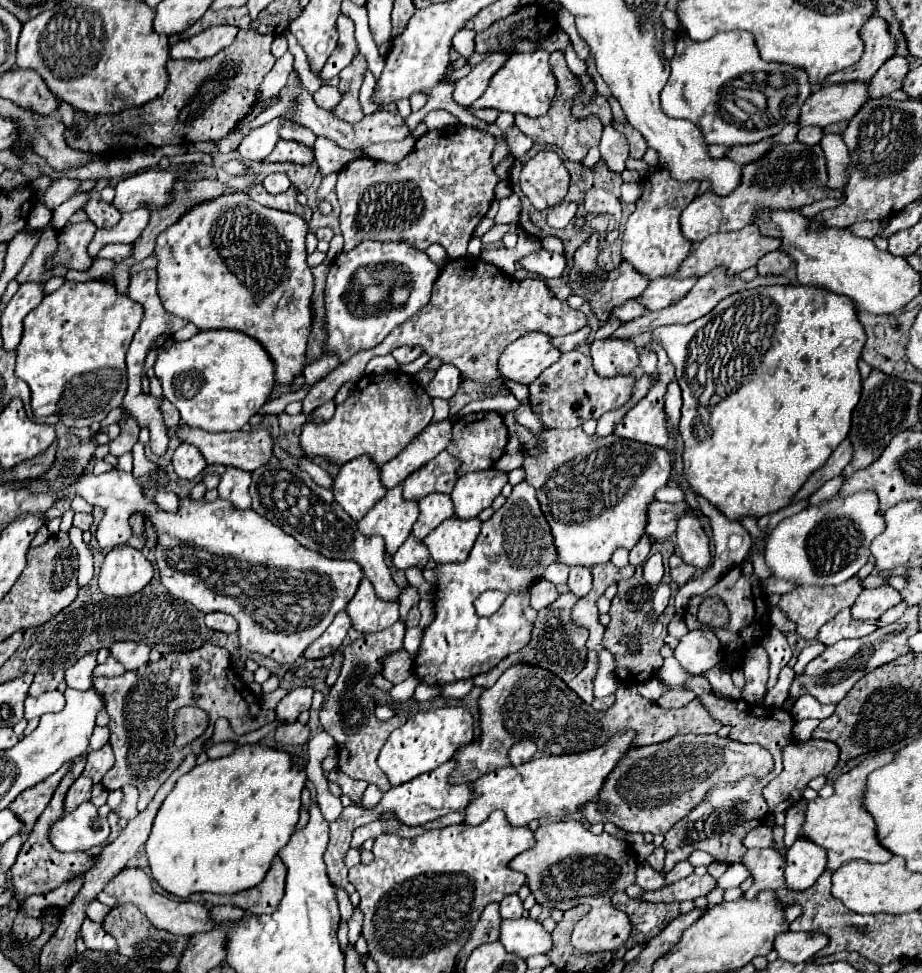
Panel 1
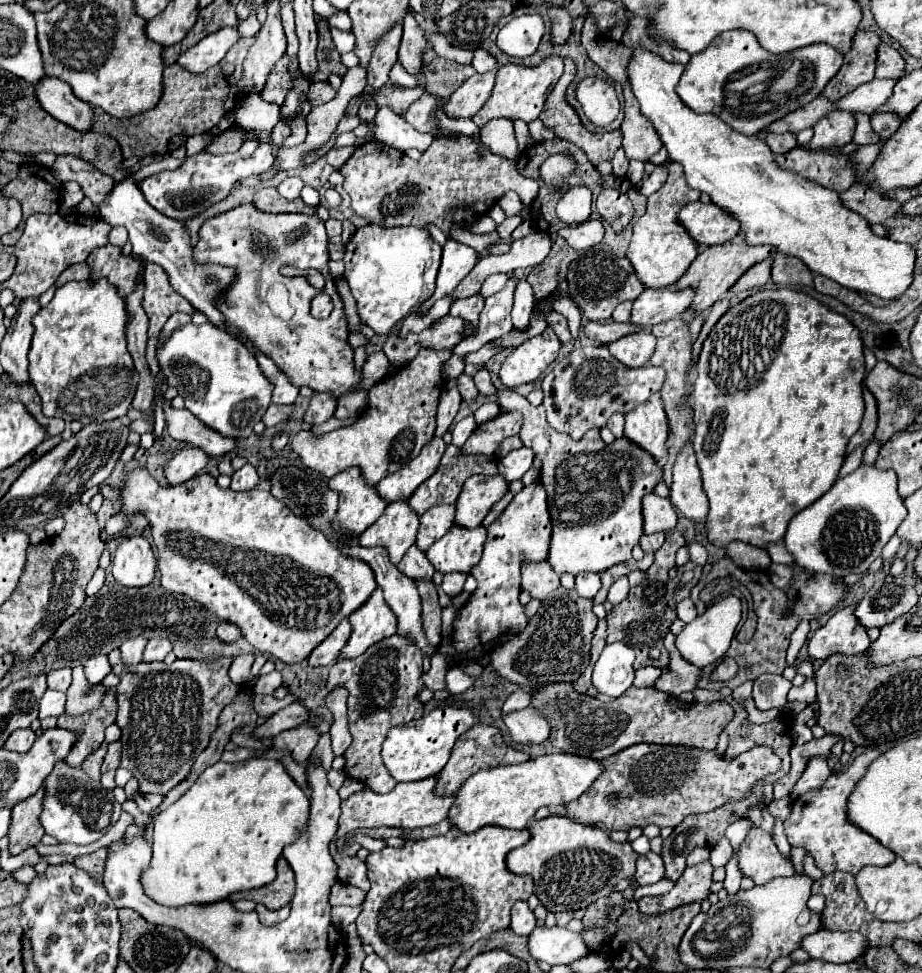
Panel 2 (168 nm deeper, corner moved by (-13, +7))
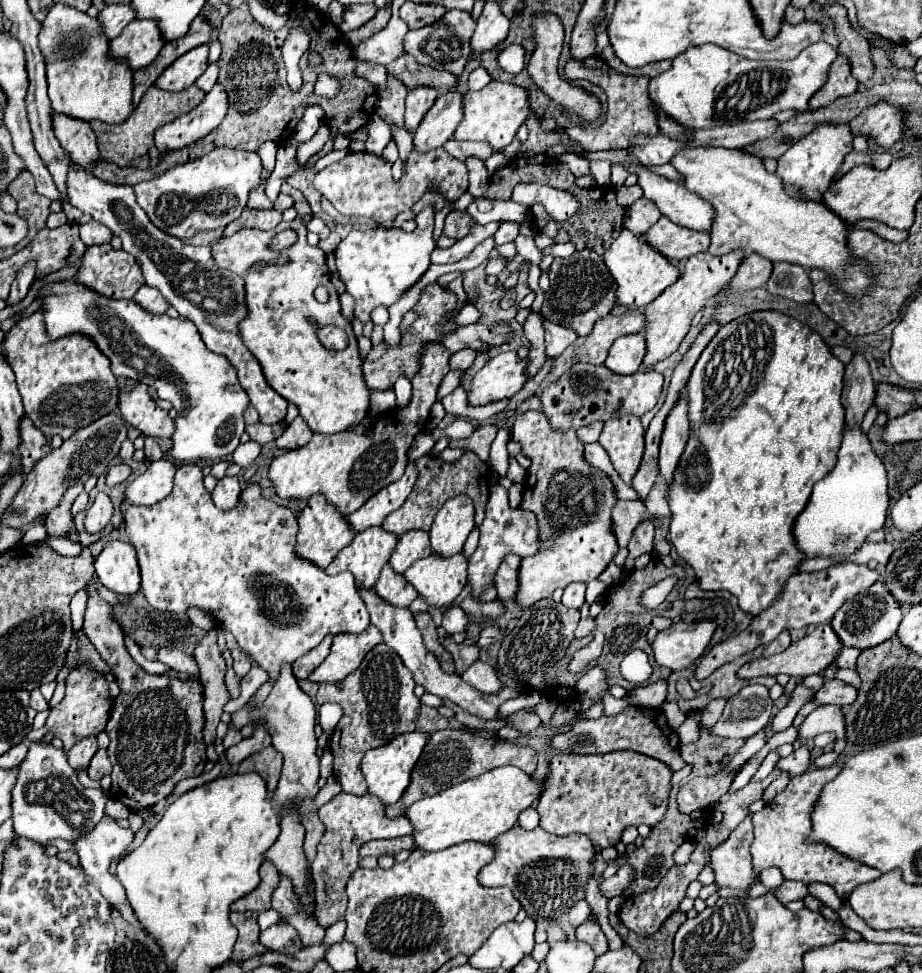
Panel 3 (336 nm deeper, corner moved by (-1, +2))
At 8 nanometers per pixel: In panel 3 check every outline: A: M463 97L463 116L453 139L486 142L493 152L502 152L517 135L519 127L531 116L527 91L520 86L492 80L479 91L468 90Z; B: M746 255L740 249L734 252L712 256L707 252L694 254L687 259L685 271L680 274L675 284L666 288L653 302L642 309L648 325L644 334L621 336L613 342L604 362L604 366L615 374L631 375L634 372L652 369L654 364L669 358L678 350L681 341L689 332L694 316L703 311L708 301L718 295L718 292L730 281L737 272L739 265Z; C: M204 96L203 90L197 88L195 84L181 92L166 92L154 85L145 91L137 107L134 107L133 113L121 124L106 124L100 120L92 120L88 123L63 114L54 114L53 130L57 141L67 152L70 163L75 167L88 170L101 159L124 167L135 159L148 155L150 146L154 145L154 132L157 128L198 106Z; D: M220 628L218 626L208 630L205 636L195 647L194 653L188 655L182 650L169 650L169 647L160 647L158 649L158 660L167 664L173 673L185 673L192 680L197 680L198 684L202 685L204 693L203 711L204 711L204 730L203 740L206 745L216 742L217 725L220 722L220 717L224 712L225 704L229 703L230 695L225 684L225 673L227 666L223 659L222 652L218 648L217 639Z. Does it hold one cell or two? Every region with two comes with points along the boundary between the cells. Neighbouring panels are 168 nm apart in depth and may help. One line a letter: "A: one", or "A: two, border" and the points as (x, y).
A: one
B: two, border (643, 334), (645, 353), (639, 367), (641, 369)
C: two, border (89, 123), (90, 128), (95, 134), (101, 158)
D: two, border (192, 654), (195, 656), (202, 684)

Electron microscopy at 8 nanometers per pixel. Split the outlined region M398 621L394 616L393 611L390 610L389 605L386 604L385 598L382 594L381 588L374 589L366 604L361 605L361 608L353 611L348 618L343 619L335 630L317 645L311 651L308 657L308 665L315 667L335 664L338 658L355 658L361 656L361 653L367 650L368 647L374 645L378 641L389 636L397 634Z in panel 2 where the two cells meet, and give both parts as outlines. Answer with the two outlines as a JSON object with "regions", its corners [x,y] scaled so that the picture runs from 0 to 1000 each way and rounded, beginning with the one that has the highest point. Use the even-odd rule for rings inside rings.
{"regions":[[[[413,604],[406,605],[397,621],[379,632],[383,649],[368,676],[385,676],[399,665],[431,652],[432,638],[419,621]]],[[[379,635],[372,636],[363,647],[344,663],[339,669],[337,669],[334,675],[334,683],[342,686],[354,684],[363,682],[368,676],[368,672],[372,665],[375,663],[375,659],[379,659],[380,651],[383,645],[380,642]]]]}

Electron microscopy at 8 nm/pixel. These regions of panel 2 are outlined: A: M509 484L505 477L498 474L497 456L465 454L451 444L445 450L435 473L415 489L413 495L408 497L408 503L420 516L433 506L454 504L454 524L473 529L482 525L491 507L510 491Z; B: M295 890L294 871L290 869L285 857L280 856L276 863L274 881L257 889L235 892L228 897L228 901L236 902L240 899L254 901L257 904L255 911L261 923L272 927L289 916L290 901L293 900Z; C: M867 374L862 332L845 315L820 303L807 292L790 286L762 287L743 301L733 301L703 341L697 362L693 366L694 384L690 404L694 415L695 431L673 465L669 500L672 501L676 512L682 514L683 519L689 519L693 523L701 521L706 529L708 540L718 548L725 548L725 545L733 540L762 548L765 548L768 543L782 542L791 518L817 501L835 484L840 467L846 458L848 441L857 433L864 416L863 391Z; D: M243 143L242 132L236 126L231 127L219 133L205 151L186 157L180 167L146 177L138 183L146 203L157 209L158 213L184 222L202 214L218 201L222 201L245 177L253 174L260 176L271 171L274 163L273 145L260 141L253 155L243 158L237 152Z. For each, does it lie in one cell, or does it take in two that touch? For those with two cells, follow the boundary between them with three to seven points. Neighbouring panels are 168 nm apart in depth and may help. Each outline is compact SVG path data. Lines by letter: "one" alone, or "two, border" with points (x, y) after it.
A: two, border (497, 474), (483, 475), (475, 473), (469, 476), (461, 485), (455, 504)
B: two, border (289, 903), (287, 902), (278, 909), (269, 909), (259, 902), (257, 904)
C: two, border (690, 441), (701, 477), (701, 486), (708, 503), (704, 523)
D: two, border (205, 151), (214, 154), (236, 152)

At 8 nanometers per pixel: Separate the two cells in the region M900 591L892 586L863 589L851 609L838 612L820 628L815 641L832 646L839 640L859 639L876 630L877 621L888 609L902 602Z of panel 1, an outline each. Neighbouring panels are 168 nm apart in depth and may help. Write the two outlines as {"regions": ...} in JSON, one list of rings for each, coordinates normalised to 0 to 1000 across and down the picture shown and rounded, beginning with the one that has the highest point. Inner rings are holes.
{"regions":[[[[967,602],[936,605],[923,624],[923,632],[927,637],[952,638],[959,629],[970,625],[978,617],[976,607],[972,607]]],[[[916,625],[889,645],[884,659],[897,665],[910,658],[932,657],[948,650],[950,642],[951,638],[927,637],[924,635],[923,626]]]]}

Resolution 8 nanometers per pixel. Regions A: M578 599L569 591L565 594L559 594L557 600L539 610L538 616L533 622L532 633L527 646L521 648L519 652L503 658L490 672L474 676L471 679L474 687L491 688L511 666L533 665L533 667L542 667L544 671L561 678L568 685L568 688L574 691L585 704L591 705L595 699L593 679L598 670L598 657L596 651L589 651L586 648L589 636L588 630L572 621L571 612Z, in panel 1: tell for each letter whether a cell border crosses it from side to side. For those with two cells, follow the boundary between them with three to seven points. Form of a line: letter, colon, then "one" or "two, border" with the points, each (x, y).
A: two, border (589, 651), (584, 660), (583, 667), (568, 684)

